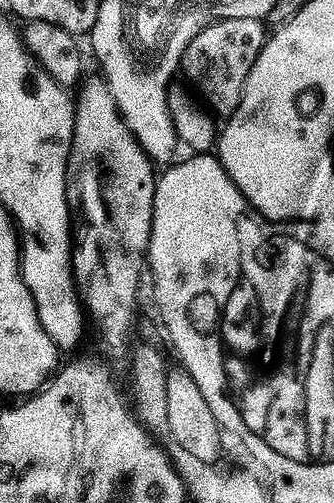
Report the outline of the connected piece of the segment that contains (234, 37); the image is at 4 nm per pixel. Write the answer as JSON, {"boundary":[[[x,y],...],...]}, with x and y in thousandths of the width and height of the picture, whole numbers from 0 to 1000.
{"boundary":[[[704,34],[635,46],[608,56],[572,89],[560,89],[542,115],[539,147],[569,157],[575,179],[641,231],[701,229],[728,201],[740,153],[751,153],[751,137],[763,137],[763,121],[775,121],[775,105],[796,83],[799,54],[784,40]]]}

